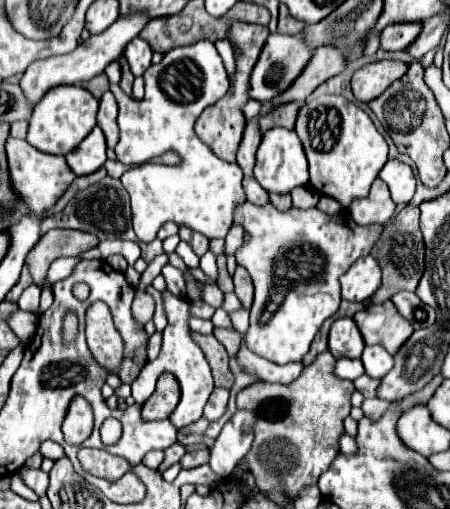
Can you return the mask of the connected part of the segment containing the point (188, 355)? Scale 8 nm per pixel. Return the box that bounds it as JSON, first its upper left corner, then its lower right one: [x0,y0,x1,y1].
[132,291,214,429]

